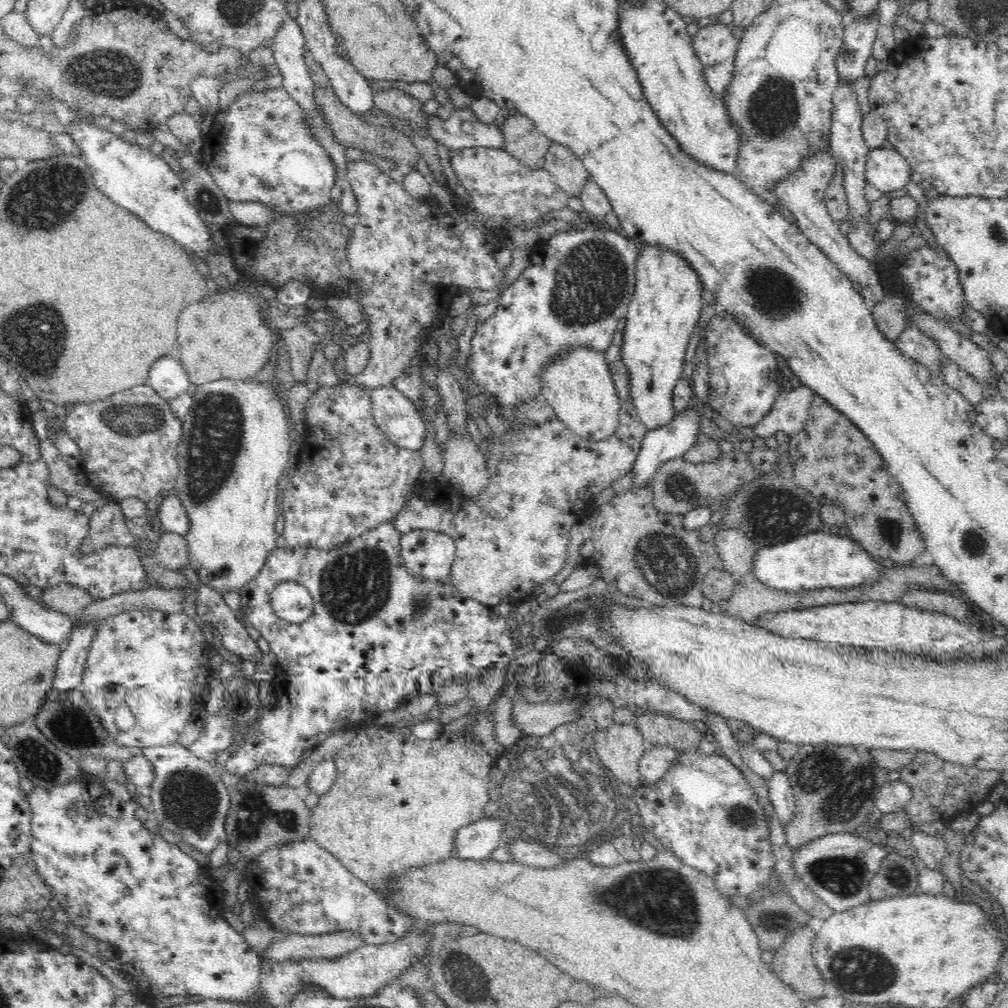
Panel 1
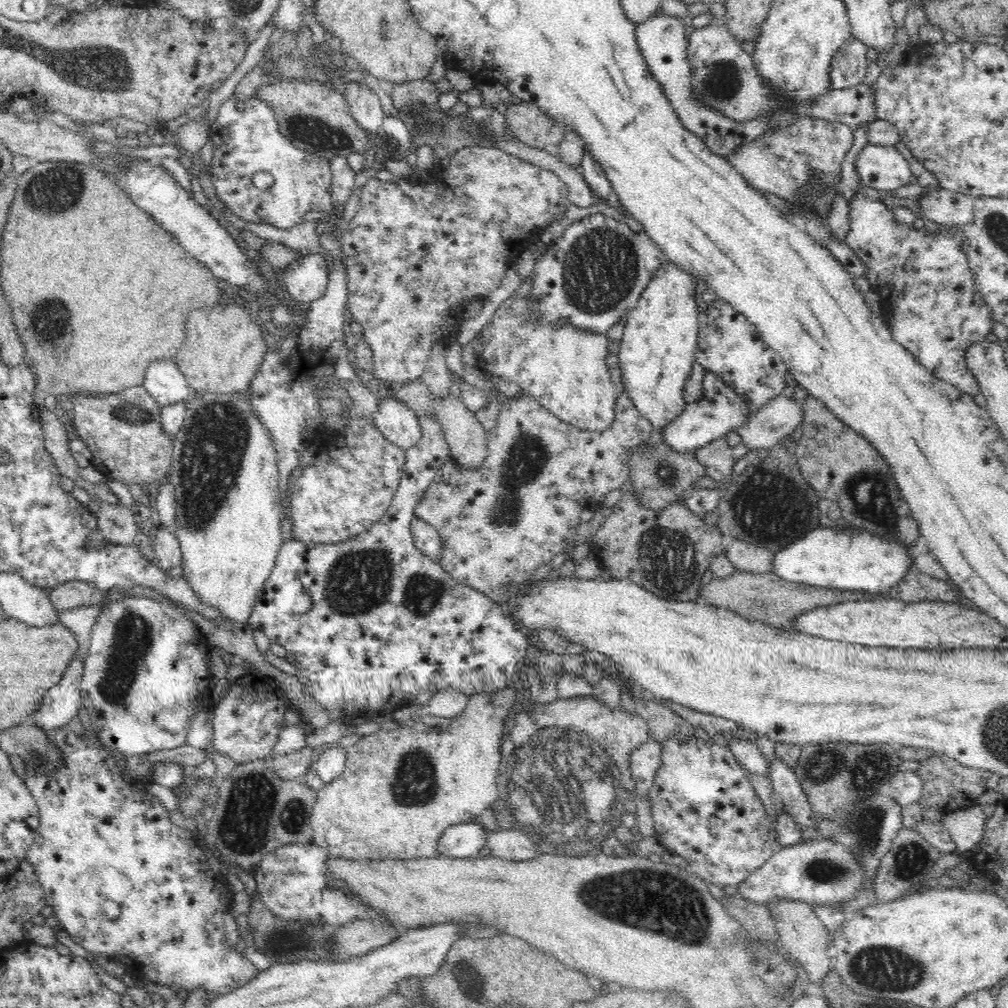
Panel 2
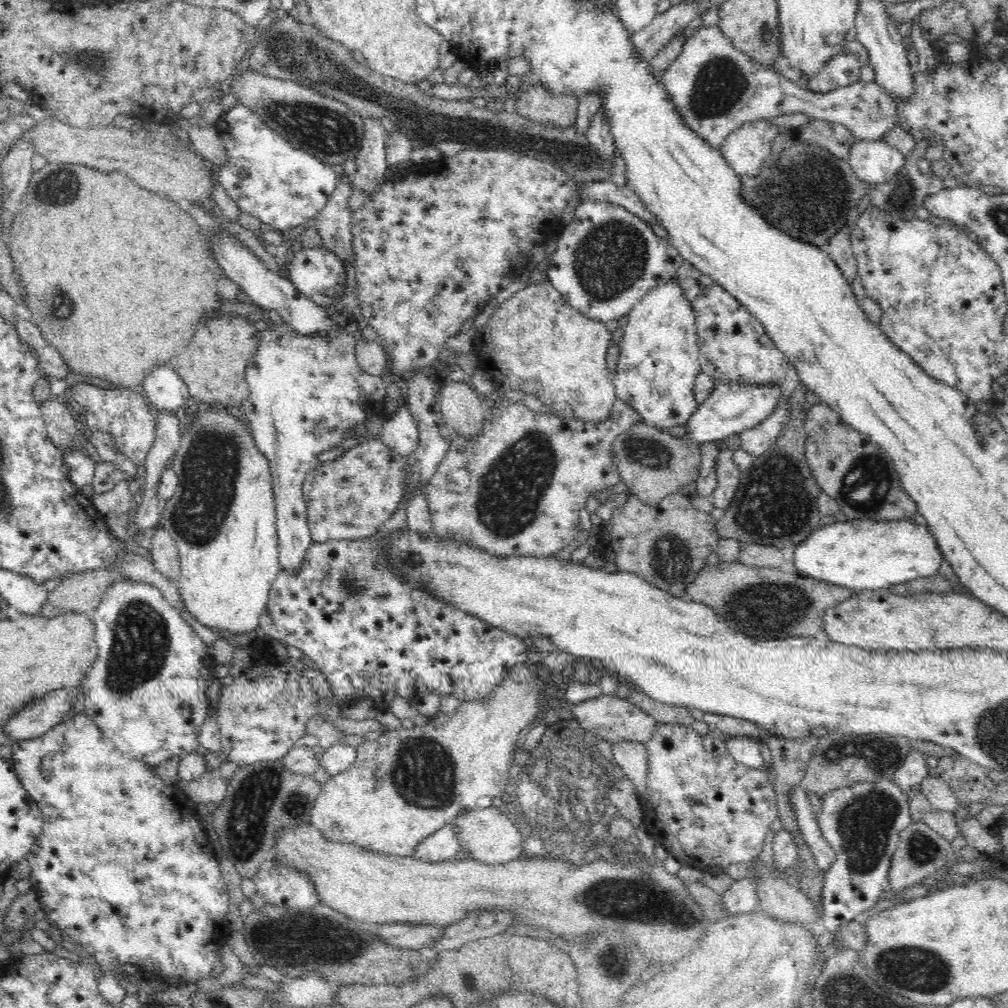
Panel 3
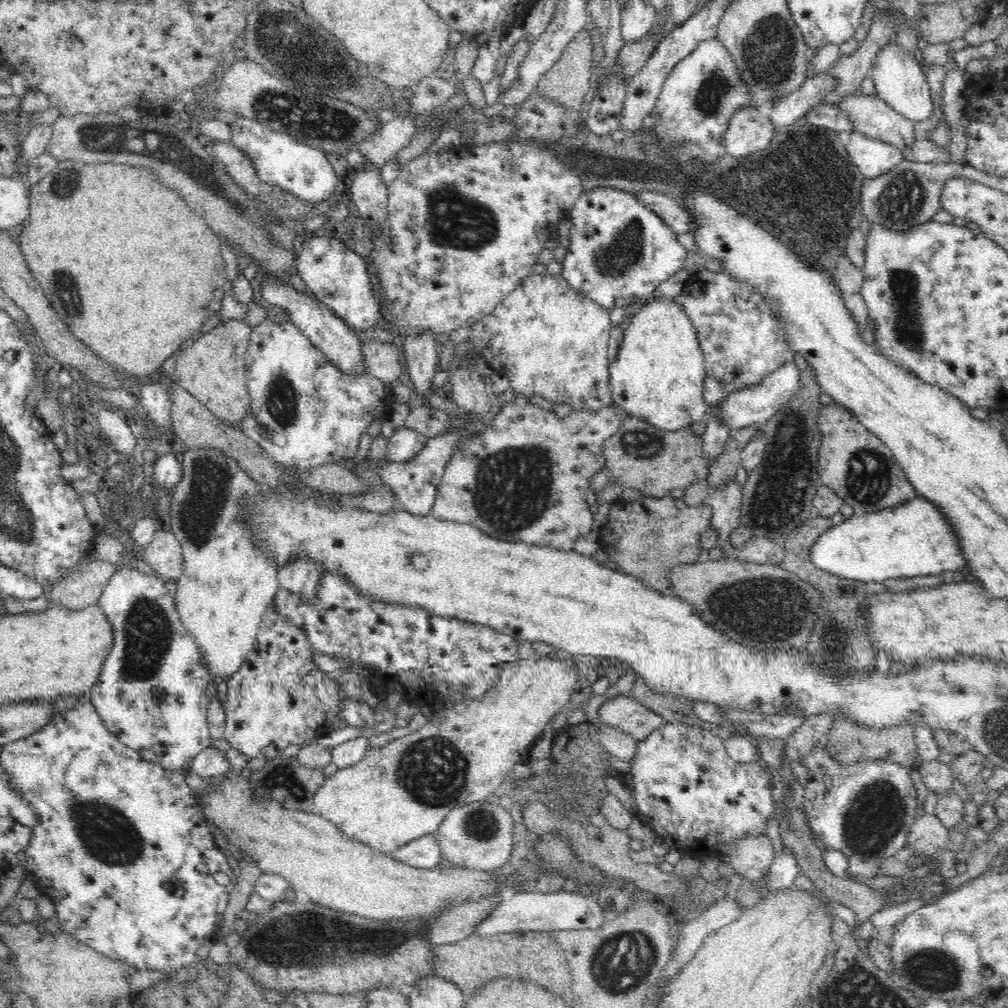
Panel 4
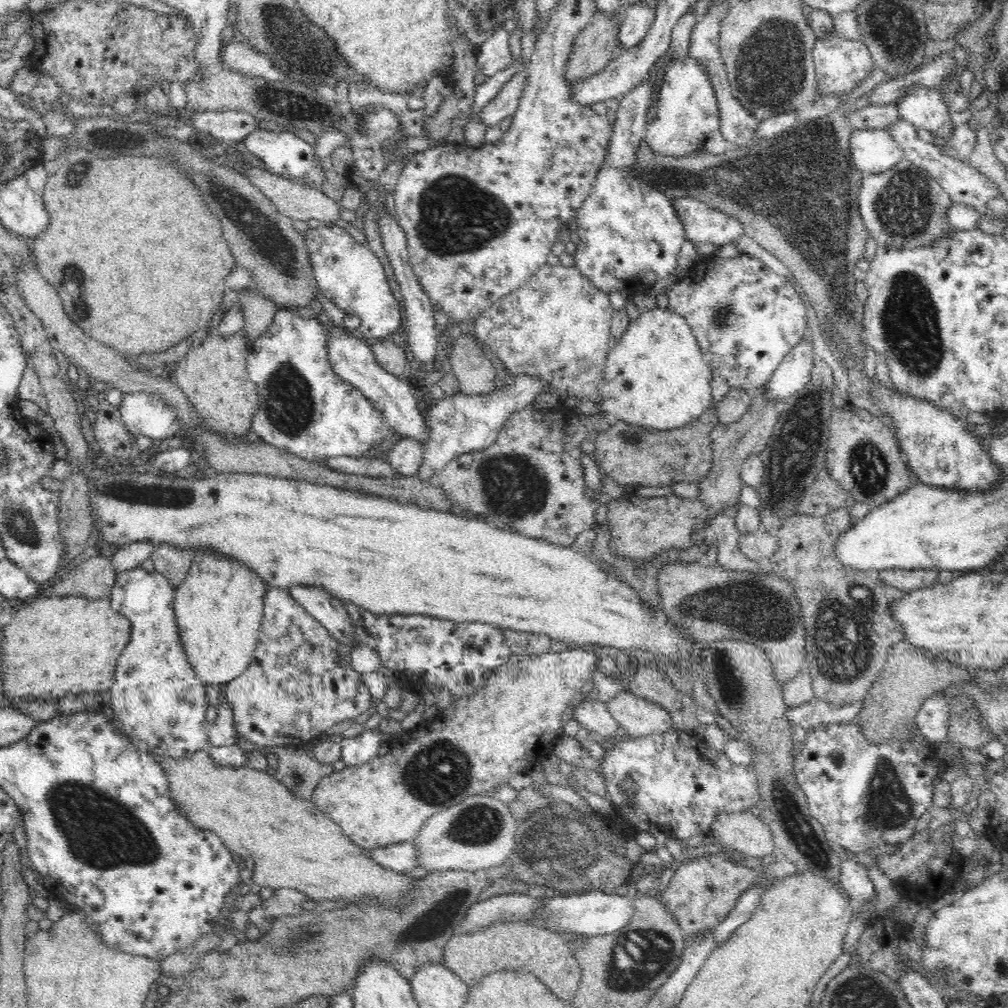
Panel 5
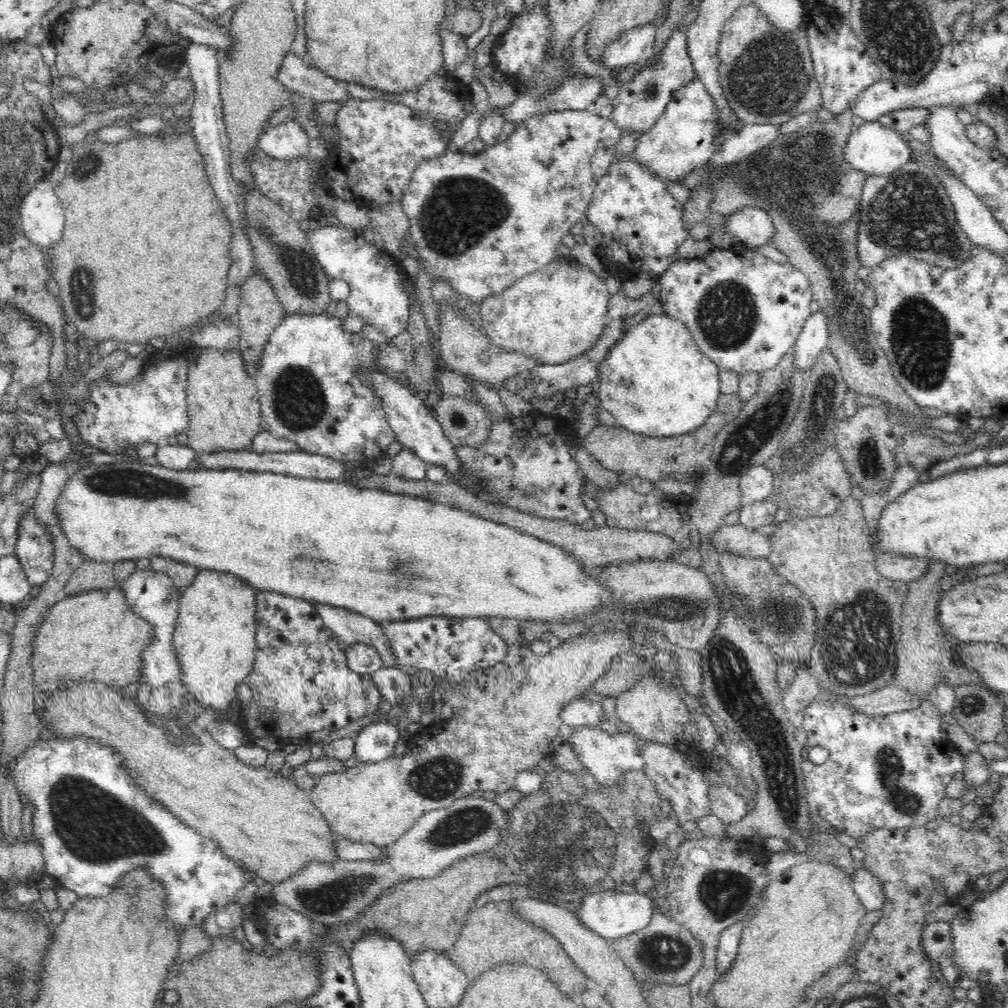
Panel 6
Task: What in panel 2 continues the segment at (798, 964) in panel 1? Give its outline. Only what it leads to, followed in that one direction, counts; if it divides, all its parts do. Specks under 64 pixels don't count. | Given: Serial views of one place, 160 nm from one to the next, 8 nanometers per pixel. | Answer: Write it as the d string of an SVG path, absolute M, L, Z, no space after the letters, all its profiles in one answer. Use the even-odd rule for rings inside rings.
M772 900L768 902L772 916L776 919L779 934L778 944L791 959L800 963L808 975L813 991L818 992L832 970L832 956L829 948L830 934L824 923L813 912L812 904L802 900Z

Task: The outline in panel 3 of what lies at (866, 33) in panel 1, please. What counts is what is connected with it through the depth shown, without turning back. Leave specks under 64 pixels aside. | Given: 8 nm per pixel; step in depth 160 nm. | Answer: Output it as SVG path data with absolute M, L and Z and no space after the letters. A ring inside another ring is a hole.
M846 51L839 52L826 62L813 80L808 81L807 87L812 92L827 93L859 82L861 67L858 55Z

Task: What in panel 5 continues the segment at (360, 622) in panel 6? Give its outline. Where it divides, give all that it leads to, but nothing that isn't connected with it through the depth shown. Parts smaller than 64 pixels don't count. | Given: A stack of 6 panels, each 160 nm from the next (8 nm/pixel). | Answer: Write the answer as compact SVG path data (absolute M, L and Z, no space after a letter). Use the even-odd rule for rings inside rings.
M316 585L293 586L287 591L334 639L351 646L356 629L346 613L342 600Z

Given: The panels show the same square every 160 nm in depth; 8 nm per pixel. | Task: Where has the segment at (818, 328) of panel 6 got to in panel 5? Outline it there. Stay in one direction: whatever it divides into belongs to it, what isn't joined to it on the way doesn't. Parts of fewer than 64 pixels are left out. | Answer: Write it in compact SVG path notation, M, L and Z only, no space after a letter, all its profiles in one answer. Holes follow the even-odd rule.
M803 339L786 354L765 384L765 398L782 401L806 386L815 365L812 350L812 341Z

